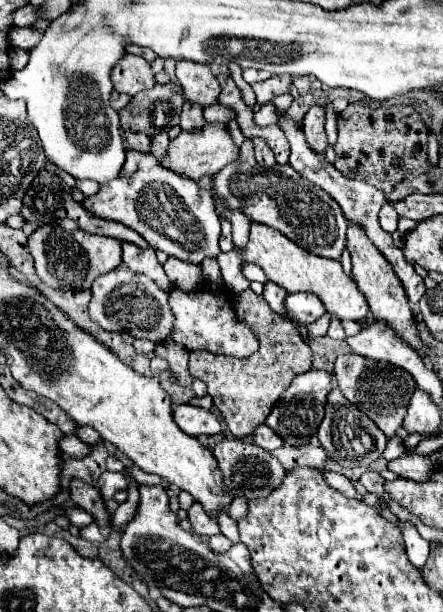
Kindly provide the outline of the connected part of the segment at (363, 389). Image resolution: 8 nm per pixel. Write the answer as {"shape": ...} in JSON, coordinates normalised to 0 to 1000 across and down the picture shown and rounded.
{"shape":[[[801,577],[765,583],[756,590],[752,609],[756,609],[756,623],[761,623],[761,632],[770,636],[770,642],[797,662],[819,668],[819,675],[828,675],[828,681],[837,681],[837,688],[847,688],[856,694],[856,701],[865,701],[865,708],[874,708],[874,714],[892,714],[896,701],[910,691],[914,672],[919,672],[919,655],[928,652],[928,642],[937,639],[932,616],[914,603],[892,600],[874,590],[842,590],[842,587],[801,580]]]}

